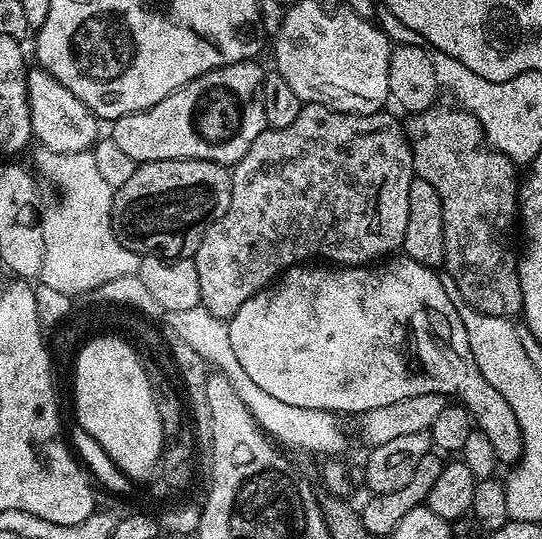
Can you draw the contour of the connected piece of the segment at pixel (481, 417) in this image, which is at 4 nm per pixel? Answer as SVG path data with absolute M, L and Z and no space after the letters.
M391 256L382 264L365 266L293 266L284 270L270 289L260 290L245 300L227 327L241 368L245 368L253 384L284 404L358 416L366 410L381 408L381 404L405 400L405 396L425 396L425 392L445 394L467 407L472 423L489 436L500 463L518 463L523 455L521 424L517 424L513 408L481 376L481 368L473 360L473 348L469 348L465 324L445 288L441 288L439 274L430 266L417 264L417 260Z

